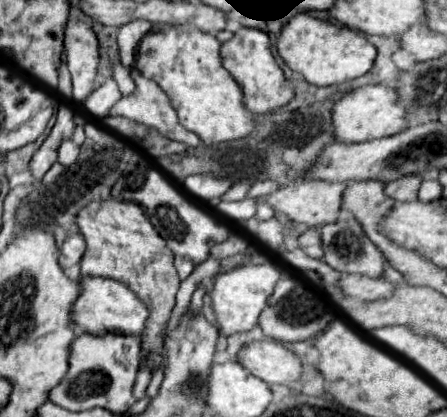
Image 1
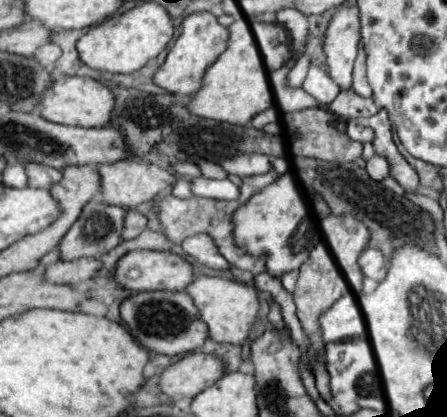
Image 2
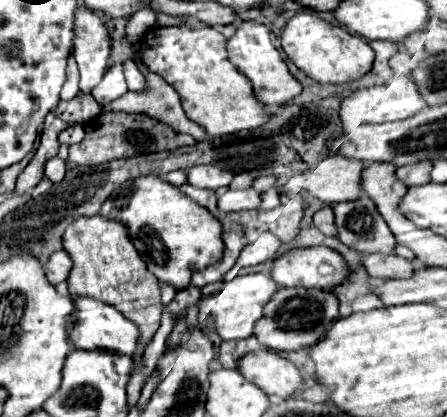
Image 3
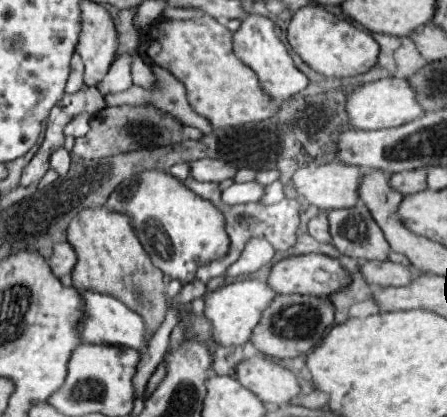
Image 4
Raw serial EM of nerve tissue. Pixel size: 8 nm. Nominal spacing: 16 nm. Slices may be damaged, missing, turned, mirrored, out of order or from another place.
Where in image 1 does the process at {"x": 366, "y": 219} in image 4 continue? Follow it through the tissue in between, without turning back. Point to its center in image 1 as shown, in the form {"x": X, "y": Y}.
{"x": 345, "y": 248}

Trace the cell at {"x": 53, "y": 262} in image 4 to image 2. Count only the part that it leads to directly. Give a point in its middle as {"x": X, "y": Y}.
{"x": 372, "y": 265}

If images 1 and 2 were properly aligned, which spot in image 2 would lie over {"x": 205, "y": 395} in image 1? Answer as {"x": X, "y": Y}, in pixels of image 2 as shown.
{"x": 261, "y": 404}

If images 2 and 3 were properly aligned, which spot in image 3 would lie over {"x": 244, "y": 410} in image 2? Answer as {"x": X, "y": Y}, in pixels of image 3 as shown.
{"x": 217, "y": 406}

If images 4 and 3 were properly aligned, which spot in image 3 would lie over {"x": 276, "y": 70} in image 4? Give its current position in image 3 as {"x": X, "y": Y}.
{"x": 271, "y": 77}

